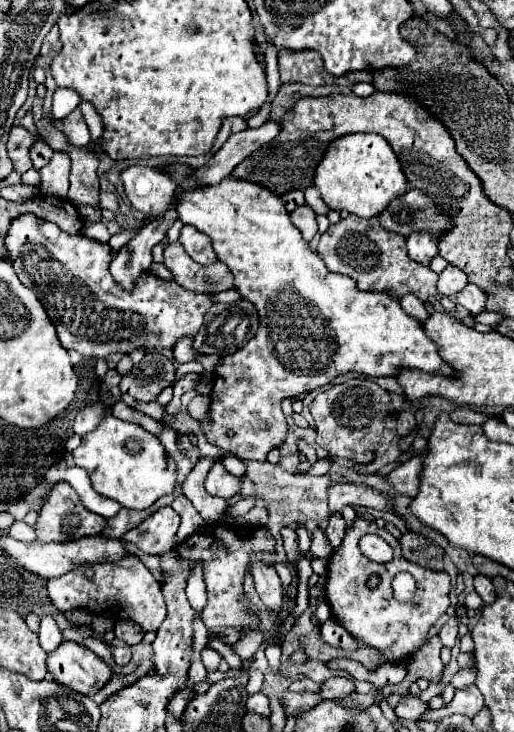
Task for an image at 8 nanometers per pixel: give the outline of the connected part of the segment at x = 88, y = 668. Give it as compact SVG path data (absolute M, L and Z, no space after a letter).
M63 641L49 653L47 669L57 683L89 697L107 685L113 675L111 667L101 657L73 641Z

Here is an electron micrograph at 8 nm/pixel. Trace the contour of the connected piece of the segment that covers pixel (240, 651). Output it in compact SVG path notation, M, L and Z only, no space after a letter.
M247 631L232 645L232 648L243 661L249 661L249 659L253 659L253 655L261 647L261 643L263 643L263 635L259 631Z

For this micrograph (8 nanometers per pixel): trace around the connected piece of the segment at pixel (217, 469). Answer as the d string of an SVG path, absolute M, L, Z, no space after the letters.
M215 461L215 465L211 467L211 471L207 473L207 493L215 495L215 497L223 497L223 499L231 499L239 493L241 487L241 479L231 475L221 461Z

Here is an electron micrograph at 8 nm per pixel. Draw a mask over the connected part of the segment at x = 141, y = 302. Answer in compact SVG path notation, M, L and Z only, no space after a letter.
M31 213L15 219L9 227L9 235L5 245L11 253L11 261L15 273L21 283L35 291L37 299L43 303L49 319L57 329L57 337L61 345L69 351L77 351L87 357L107 357L113 353L131 353L133 349L173 349L173 345L185 335L197 335L203 325L205 311L213 305L207 295L185 291L175 281L163 281L153 273L143 273L133 289L121 289L113 275L109 273L111 263L111 247L97 243L85 235L69 235L61 231L57 225L37 219Z

